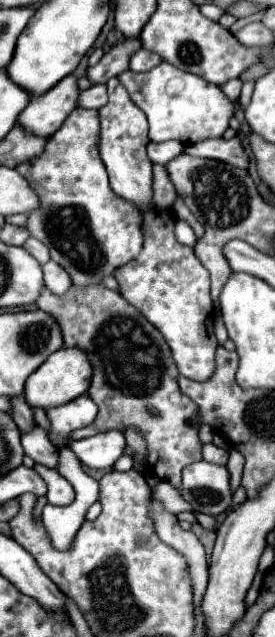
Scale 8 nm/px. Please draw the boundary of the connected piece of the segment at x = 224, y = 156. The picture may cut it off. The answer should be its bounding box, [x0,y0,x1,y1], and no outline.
[186,136,250,170]

